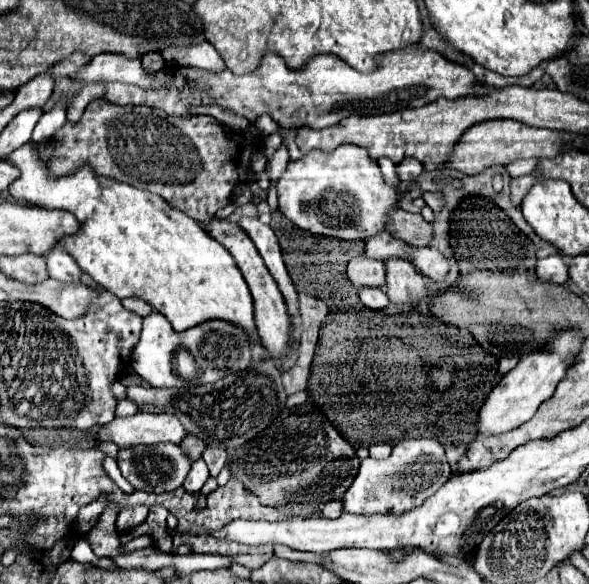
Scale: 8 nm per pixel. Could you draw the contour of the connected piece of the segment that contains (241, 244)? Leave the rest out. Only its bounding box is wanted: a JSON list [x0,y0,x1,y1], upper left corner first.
[203,219,289,359]

